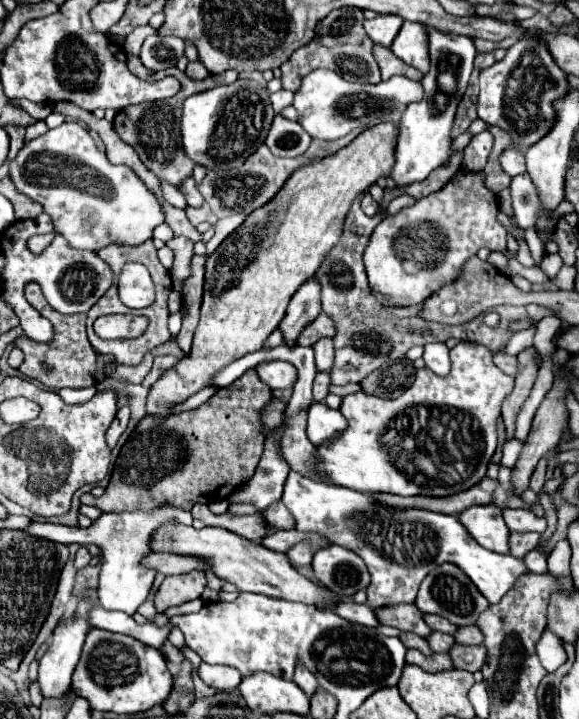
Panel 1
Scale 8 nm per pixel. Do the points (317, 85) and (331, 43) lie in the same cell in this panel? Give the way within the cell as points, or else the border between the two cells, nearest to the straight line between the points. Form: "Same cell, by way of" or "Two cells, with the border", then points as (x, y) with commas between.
Two cells, with the border (295, 92), (301, 88), (303, 77), (306, 77), (311, 71), (318, 68), (331, 69), (331, 71), (338, 73), (347, 81), (375, 84)

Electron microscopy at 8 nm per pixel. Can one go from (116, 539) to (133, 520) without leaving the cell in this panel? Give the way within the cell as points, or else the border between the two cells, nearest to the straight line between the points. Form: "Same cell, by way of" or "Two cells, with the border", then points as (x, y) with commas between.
Same cell, by way of (128, 533)

